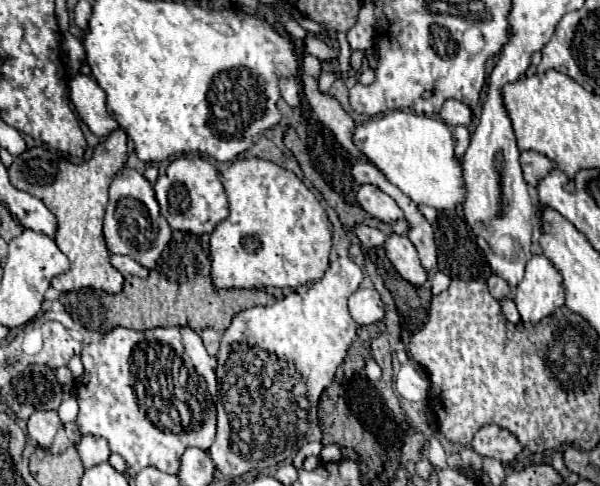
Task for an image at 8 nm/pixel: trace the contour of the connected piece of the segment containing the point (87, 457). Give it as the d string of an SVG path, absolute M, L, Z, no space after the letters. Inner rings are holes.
M83 436L79 446L79 456L85 468L97 466L99 462L107 462L109 460L109 446L105 438L95 438L95 436Z

